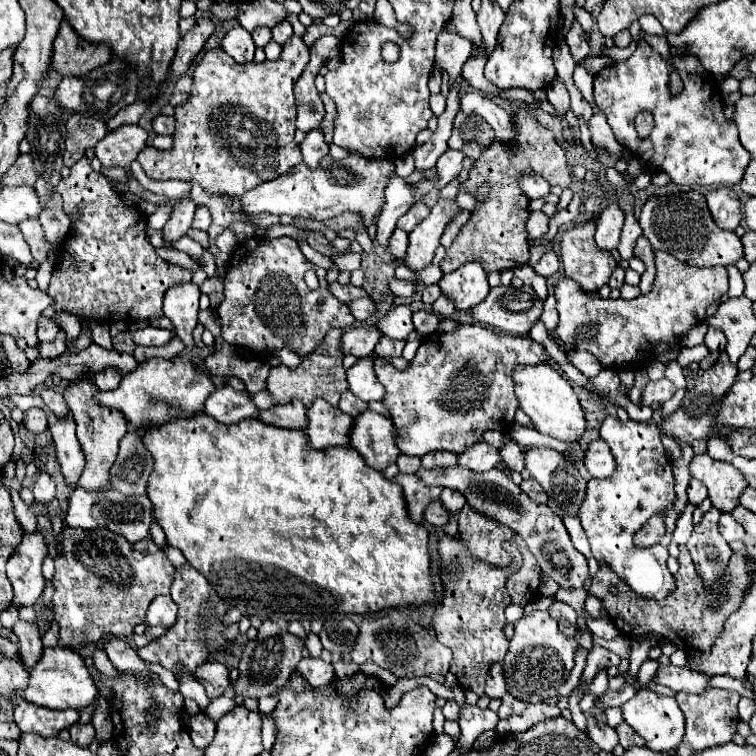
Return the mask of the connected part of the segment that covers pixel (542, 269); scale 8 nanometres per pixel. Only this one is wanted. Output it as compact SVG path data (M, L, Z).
M550 251L550 253L542 255L542 259L534 265L534 271L538 275L542 275L542 277L550 277L550 275L554 275L558 271L558 267L560 267L558 265L558 257L556 257L554 251Z

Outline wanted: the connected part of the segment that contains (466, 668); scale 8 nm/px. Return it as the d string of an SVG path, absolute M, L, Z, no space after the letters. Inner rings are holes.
M444 537L440 543L442 557L442 583L444 583L444 599L436 607L432 625L440 643L452 649L454 659L450 671L456 675L462 689L472 689L474 693L484 693L486 673L492 661L502 663L508 651L508 641L504 637L504 609L510 603L510 595L504 587L510 569L500 567L476 567L464 545L456 537Z

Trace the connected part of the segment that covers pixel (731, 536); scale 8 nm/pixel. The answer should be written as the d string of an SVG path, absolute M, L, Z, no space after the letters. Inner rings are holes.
M722 513L722 517L720 517L720 533L724 535L724 539L726 539L728 543L732 543L732 541L736 541L736 539L742 539L744 529L740 527L740 523L736 523L736 521L732 519L730 513Z

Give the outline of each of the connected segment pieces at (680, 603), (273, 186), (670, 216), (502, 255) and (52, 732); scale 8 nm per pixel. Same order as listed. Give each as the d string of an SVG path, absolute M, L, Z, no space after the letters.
M680 549L678 557L680 569L674 575L676 577L676 591L664 599L664 603L652 603L650 599L644 599L636 595L616 573L608 563L600 563L600 569L596 577L592 579L592 585L588 587L588 593L598 597L610 617L610 621L616 625L622 637L644 637L644 635L656 635L664 641L672 641L678 649L686 651L710 651L714 641L724 629L726 619L740 607L744 601L744 595L748 593L748 587L752 585L752 565L746 555L734 553L728 561L728 567L724 575L714 583L706 585L700 575L694 569L692 557L688 555L688 549Z
M324 157L318 169L308 169L304 163L296 165L286 175L280 175L272 181L260 183L254 189L248 189L238 201L246 215L294 215L304 219L328 221L346 211L356 211L364 217L364 223L370 225L372 217L380 213L384 205L384 183L388 183L394 173L394 163L386 159L368 159L368 157L348 157L342 161Z
M694 189L672 193L672 205L670 205L670 195L650 197L642 207L638 223L642 227L642 235L652 243L656 251L666 251L674 255L676 259L696 265L696 267L730 265L730 263L736 263L744 255L738 235L734 231L720 229L714 223L706 207L704 195Z
M522 107L514 113L512 123L514 123L514 139L512 141L494 139L484 149L480 159L474 161L474 167L470 169L468 179L462 181L462 185L460 185L462 193L474 195L484 183L488 183L490 195L484 201L476 199L476 207L474 207L470 219L456 235L454 243L446 249L446 257L440 263L444 273L456 271L458 267L462 267L468 261L482 263L486 273L496 271L496 269L504 271L504 269L514 269L514 267L526 265L528 257L530 257L528 231L526 231L526 223L530 219L530 209L528 209L530 199L522 193L518 179L530 167L536 175L544 177L550 185L568 187L572 181L572 175L566 165L566 153L558 145L554 133L550 129L540 125L526 107Z
M20 701L14 709L14 721L22 733L38 733L42 737L56 737L62 729L68 729L80 719L76 709L54 711L48 707Z

